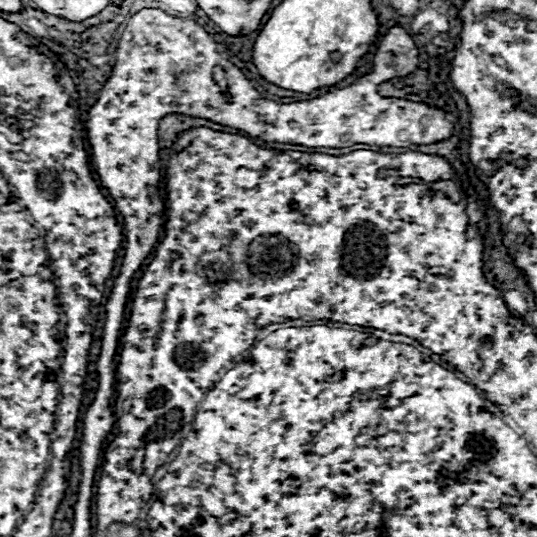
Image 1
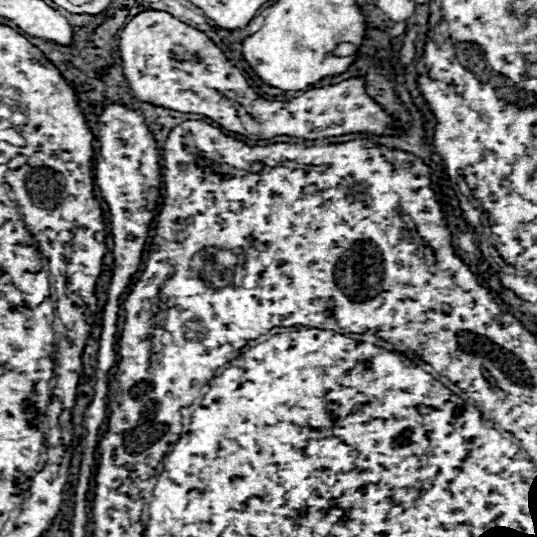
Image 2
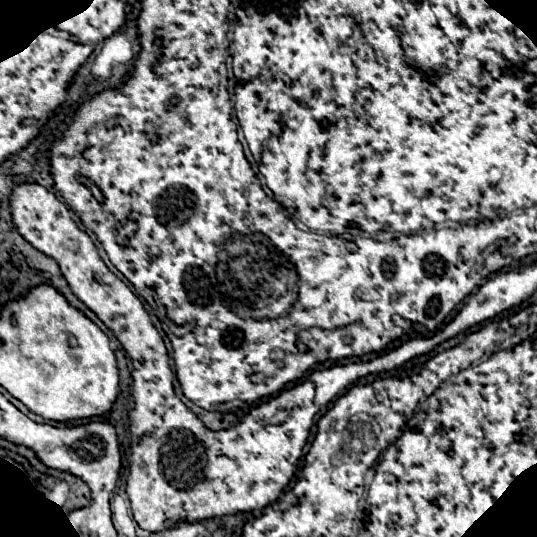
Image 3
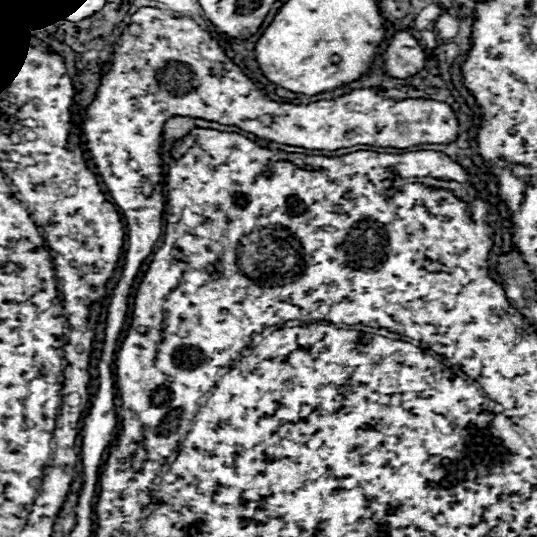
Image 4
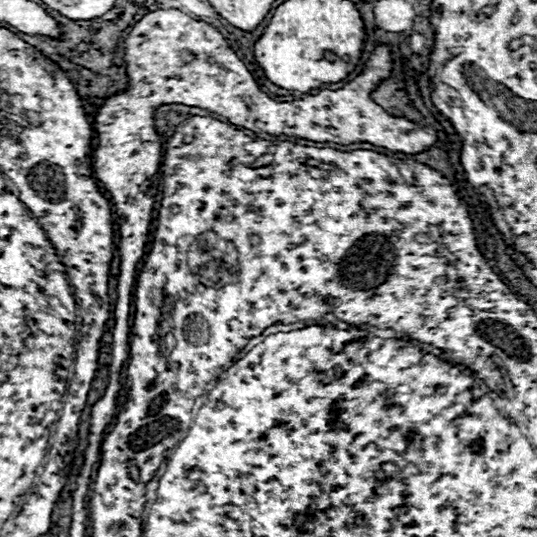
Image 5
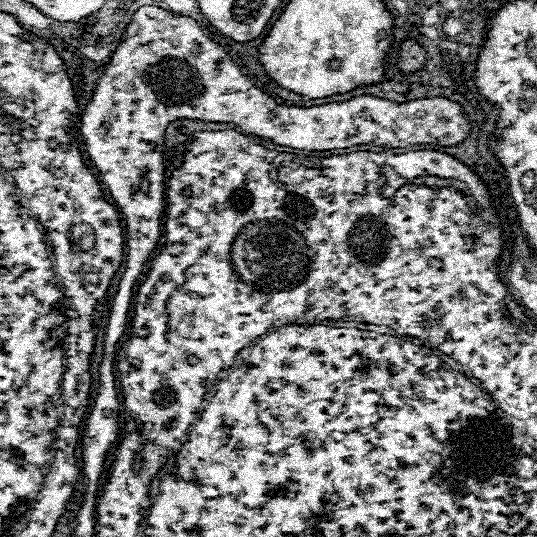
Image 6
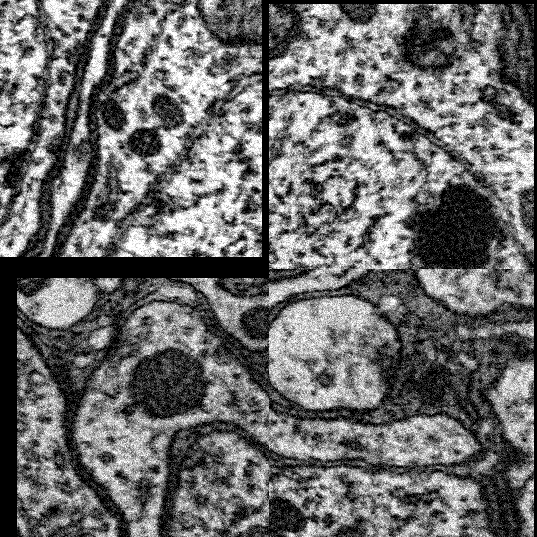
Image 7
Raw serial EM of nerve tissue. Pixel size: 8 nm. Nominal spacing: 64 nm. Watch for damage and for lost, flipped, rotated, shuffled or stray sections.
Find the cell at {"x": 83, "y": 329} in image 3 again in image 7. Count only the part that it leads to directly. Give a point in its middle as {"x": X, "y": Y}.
{"x": 345, "y": 338}

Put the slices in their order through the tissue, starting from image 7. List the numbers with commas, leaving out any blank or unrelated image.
7, 3, 6, 4, 1, 5, 2

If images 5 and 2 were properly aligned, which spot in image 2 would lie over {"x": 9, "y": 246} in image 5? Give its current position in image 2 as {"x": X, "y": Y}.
{"x": 0, "y": 256}

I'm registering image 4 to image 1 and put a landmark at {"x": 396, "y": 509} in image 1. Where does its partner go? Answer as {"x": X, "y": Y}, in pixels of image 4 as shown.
{"x": 396, "y": 509}

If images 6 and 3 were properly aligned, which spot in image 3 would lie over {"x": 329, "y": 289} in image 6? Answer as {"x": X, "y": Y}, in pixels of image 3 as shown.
{"x": 242, "y": 209}

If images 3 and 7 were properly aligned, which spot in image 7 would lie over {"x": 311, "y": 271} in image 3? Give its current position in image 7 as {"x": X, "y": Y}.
{"x": 213, "y": 48}

